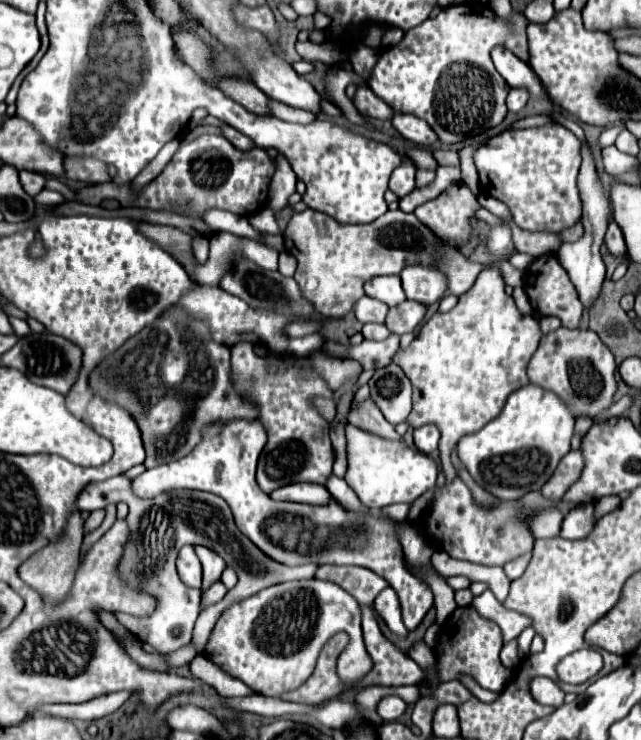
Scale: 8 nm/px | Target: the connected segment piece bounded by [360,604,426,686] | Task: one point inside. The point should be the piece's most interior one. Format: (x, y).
(391, 668)

